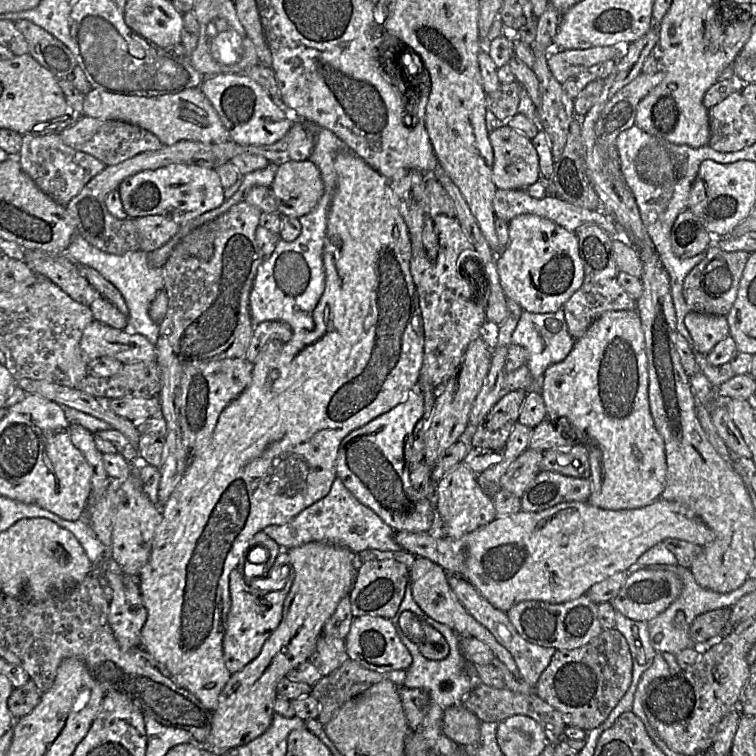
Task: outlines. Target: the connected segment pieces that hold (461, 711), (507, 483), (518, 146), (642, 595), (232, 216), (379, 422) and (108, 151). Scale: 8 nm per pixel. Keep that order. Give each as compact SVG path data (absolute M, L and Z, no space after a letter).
M462 703L448 707L443 714L443 734L463 747L477 747L480 743L480 724L477 716Z
M526 449L508 467L500 479L501 490L507 490L521 498L536 475L541 471L544 452Z
M508 126L489 133L493 149L492 181L498 189L522 189L540 180L539 157L530 138Z
M633 567L619 593L610 601L615 610L635 621L648 622L665 611L681 594L683 584L672 571L651 567Z
M244 200L225 213L220 214L218 207L186 222L174 235L178 243L203 224L216 221L218 235L214 240L213 256L209 260L202 260L191 255L174 256L171 253L162 268L168 310L159 325L159 337L155 347L161 376L158 398L161 415L166 421L167 434L162 461L158 467L161 472L159 506L168 500L189 466L189 452L183 441L178 418L184 370L189 366L211 361L245 358L250 345L255 326L250 315L250 292L257 270L265 260L255 238L261 213Z
M411 390L403 402L395 406L390 411L376 417L368 422L366 425L350 432L341 442L338 456L336 461L336 475L343 482L344 486L350 491L350 493L363 505L370 508L376 513L381 520L393 528L395 531L407 531L407 532L433 532L435 534L443 535L443 524L439 515L435 511L433 503L424 495L415 490L410 481L410 470L408 464L411 463L411 451L413 448L413 430L416 423L422 418L424 414L424 399L422 394L416 390Z
M85 115L59 135L67 146L94 156L106 166L119 164L137 154L155 151L163 146L154 134L133 124L118 120L100 120Z

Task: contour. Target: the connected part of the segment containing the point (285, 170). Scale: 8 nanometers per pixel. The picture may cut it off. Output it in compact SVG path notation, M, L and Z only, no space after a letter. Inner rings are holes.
M306 159L278 165L270 189L278 213L299 219L316 207L324 184L317 166Z

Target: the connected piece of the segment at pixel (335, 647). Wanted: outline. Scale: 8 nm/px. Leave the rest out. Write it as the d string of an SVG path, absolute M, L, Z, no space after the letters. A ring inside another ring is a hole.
M321 634L317 639L310 661L322 674L328 675L349 659L343 639Z

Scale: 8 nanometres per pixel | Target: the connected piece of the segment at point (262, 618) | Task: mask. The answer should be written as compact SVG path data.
M284 549L275 559L269 572L262 577L249 580L237 567L231 571L229 579L231 606L223 638L223 659L231 674L242 670L259 655L265 641L280 624L283 604L294 578L294 567L288 552Z

